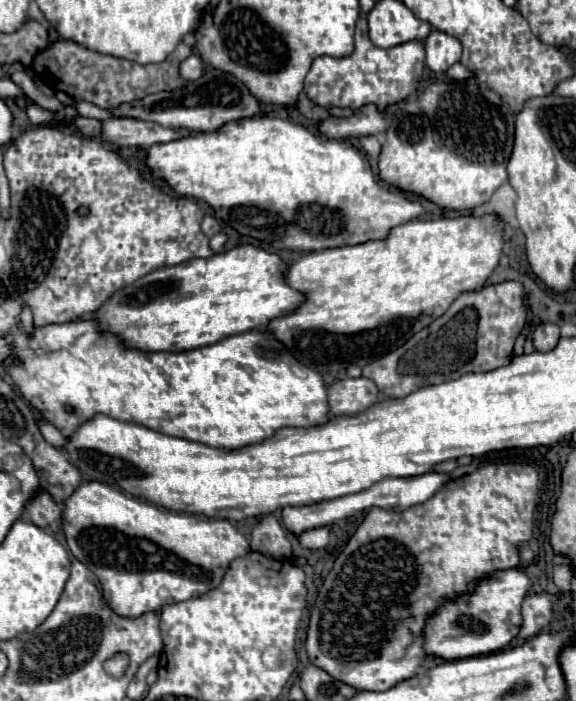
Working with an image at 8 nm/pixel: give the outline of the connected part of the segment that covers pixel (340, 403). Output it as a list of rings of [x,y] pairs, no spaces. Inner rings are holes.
[[[345,378],[327,388],[329,414],[347,416],[357,414],[377,402],[377,386],[369,378]]]

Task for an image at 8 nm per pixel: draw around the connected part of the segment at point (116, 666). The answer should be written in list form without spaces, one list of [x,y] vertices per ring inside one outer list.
[[[118,653],[104,664],[106,672],[114,677],[121,677],[125,674],[129,659],[124,653]]]

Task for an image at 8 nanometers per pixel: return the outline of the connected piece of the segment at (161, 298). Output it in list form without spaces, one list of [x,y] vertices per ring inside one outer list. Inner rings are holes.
[[[251,244],[235,246],[231,250],[213,254],[211,258],[191,258],[183,264],[161,268],[139,278],[135,284],[115,292],[93,314],[93,318],[99,320],[101,328],[121,336],[129,348],[141,348],[153,352],[155,350],[181,352],[181,350],[209,346],[227,336],[249,332],[259,326],[267,326],[271,320],[279,316],[293,314],[305,302],[305,294],[293,290],[285,282],[287,268],[289,266],[285,264],[285,260],[275,252],[267,252]]]

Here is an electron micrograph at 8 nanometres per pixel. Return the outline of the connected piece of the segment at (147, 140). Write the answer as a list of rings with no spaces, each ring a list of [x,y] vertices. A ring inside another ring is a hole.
[[[109,118],[109,120],[103,120],[101,124],[103,124],[103,132],[101,132],[103,142],[109,142],[113,146],[137,146],[145,150],[153,144],[169,142],[189,134],[189,130],[171,130],[155,122],[141,122],[131,118],[125,118],[125,120]]]

